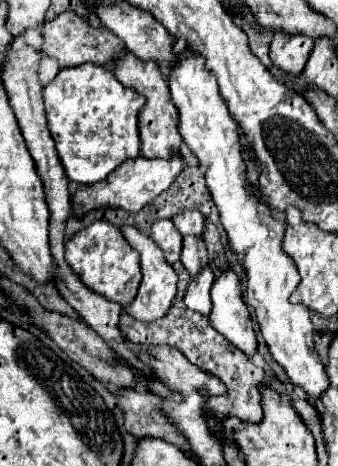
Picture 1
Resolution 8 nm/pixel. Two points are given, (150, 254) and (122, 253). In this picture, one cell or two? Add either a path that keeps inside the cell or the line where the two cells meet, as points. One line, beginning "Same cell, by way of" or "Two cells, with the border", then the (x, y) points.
Two cells, with the border (120, 227), (127, 242), (139, 253), (142, 272), (142, 280), (137, 295), (126, 307)

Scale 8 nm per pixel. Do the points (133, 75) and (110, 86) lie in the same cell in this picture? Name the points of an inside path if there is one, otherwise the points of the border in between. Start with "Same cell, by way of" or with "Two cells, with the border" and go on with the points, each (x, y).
Two cells, with the border (112, 69), (117, 80), (123, 86), (134, 88), (139, 94), (144, 95), (144, 99), (146, 99), (145, 105), (138, 113), (141, 141), (140, 155)

